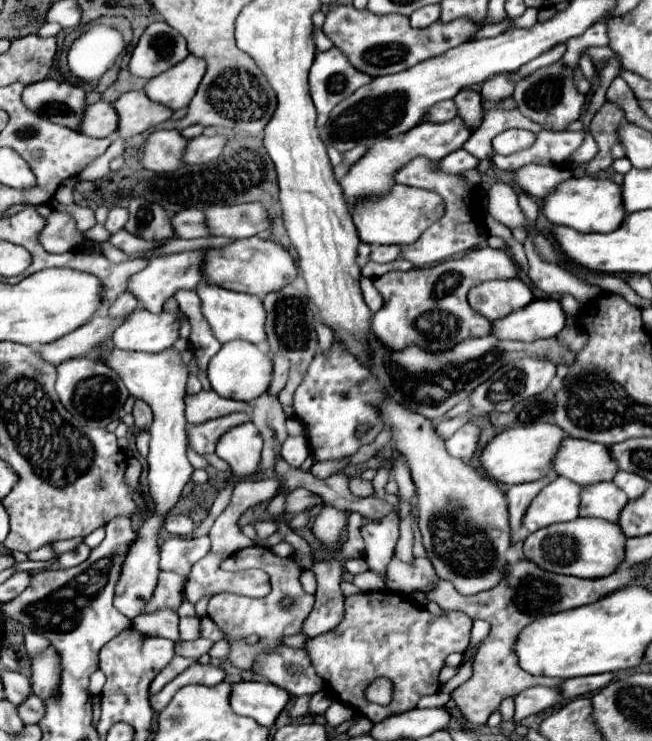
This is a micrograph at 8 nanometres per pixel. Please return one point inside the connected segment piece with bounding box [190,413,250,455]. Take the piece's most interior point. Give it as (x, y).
(203, 438)

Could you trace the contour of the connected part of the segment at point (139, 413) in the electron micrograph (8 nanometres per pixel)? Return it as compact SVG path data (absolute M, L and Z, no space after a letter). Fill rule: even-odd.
M140 399L136 401L132 415L134 415L134 425L138 431L144 431L152 425L152 411L148 409L148 405L144 401L140 401Z

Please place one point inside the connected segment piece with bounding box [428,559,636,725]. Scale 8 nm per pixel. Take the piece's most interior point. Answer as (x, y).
(526, 591)

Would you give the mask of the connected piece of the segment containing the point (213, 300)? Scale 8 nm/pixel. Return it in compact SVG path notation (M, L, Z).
M206 279L200 281L200 285L196 287L196 293L202 301L202 313L210 321L210 327L216 333L216 339L220 343L228 343L228 341L234 341L234 339L260 343L266 337L266 331L264 331L266 313L264 313L264 305L262 305L260 297L228 291L228 289L214 285L214 283L208 283Z

